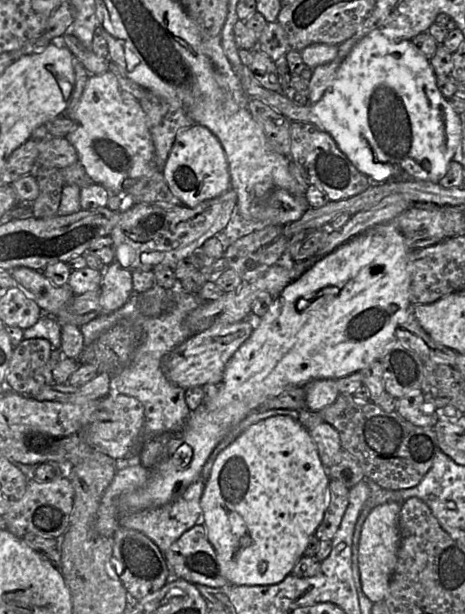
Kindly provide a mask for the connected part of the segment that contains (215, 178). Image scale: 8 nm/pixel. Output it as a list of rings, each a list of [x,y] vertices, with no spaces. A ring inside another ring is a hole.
[[[193,124],[179,130],[161,170],[172,193],[184,206],[190,208],[222,195],[231,187],[225,151],[218,138],[207,127],[200,124]]]

